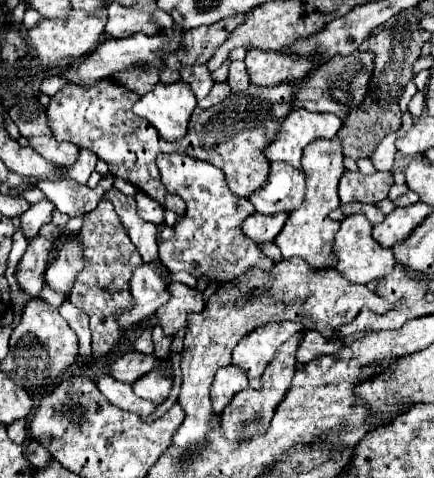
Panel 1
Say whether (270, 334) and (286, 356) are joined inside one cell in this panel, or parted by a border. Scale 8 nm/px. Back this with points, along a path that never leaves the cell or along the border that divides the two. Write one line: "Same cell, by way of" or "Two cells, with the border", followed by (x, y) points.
Two cells, with the border (260, 386), (261, 379), (263, 378), (262, 374), (266, 366), (275, 358), (279, 347), (284, 345), (284, 342), (287, 342), (292, 336), (302, 333)

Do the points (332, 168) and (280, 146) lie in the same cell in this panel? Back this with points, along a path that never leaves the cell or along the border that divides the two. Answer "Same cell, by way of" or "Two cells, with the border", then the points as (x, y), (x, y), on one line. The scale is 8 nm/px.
Two cells, with the border (302, 171), (301, 159), (304, 148), (318, 138), (332, 139), (337, 135)

